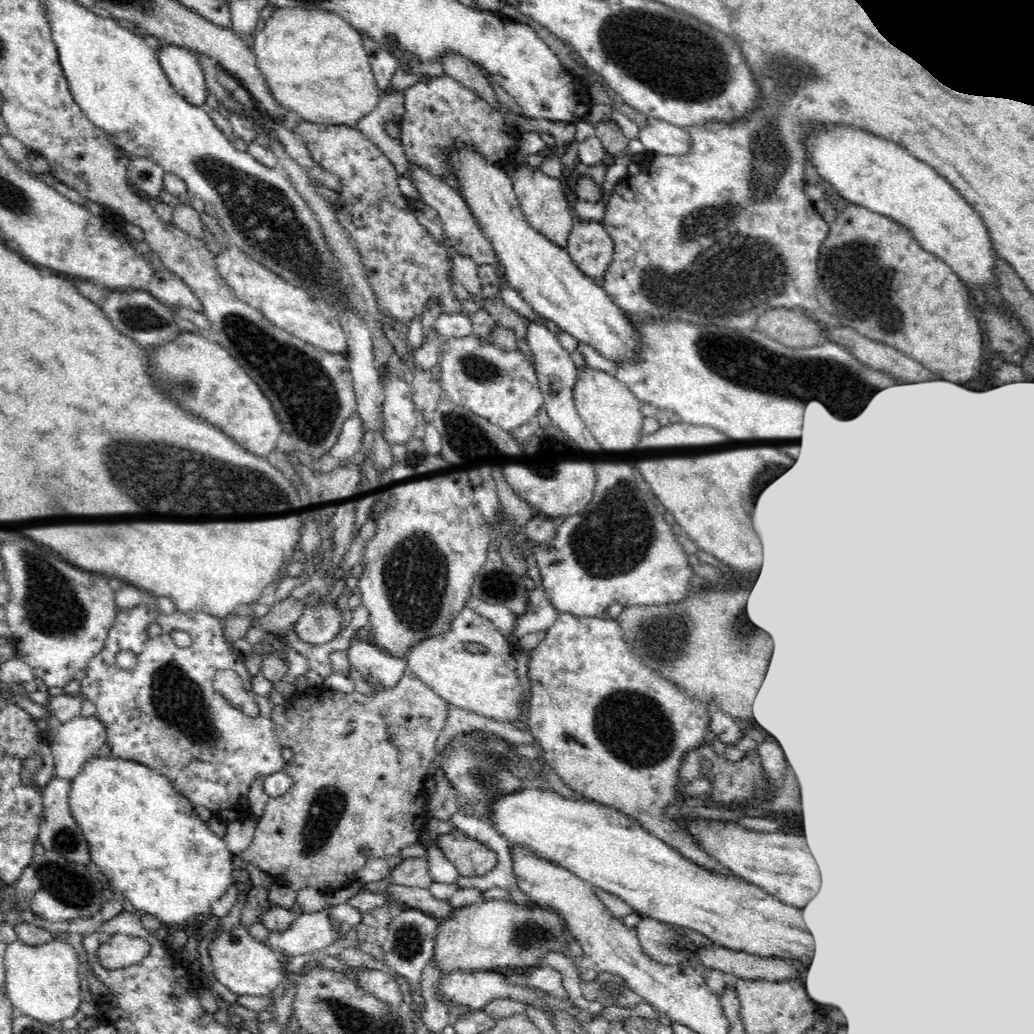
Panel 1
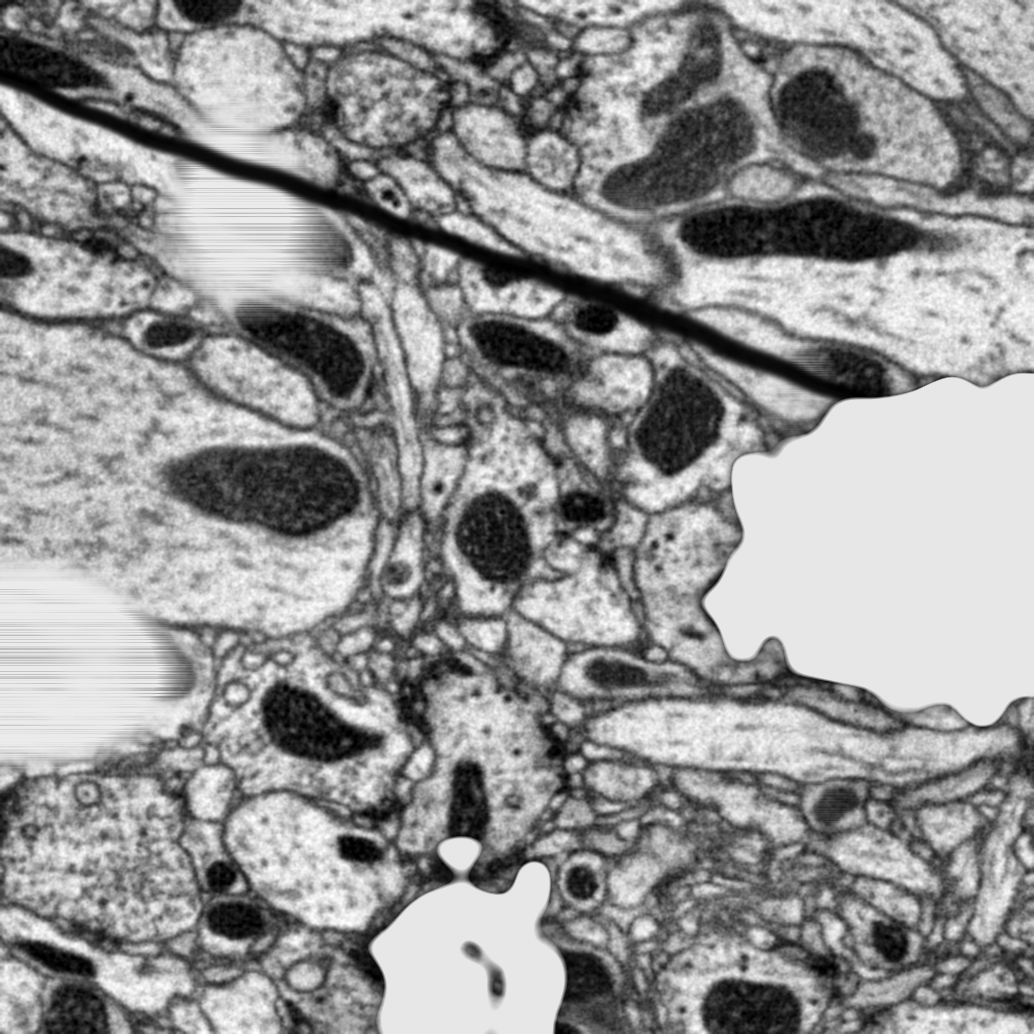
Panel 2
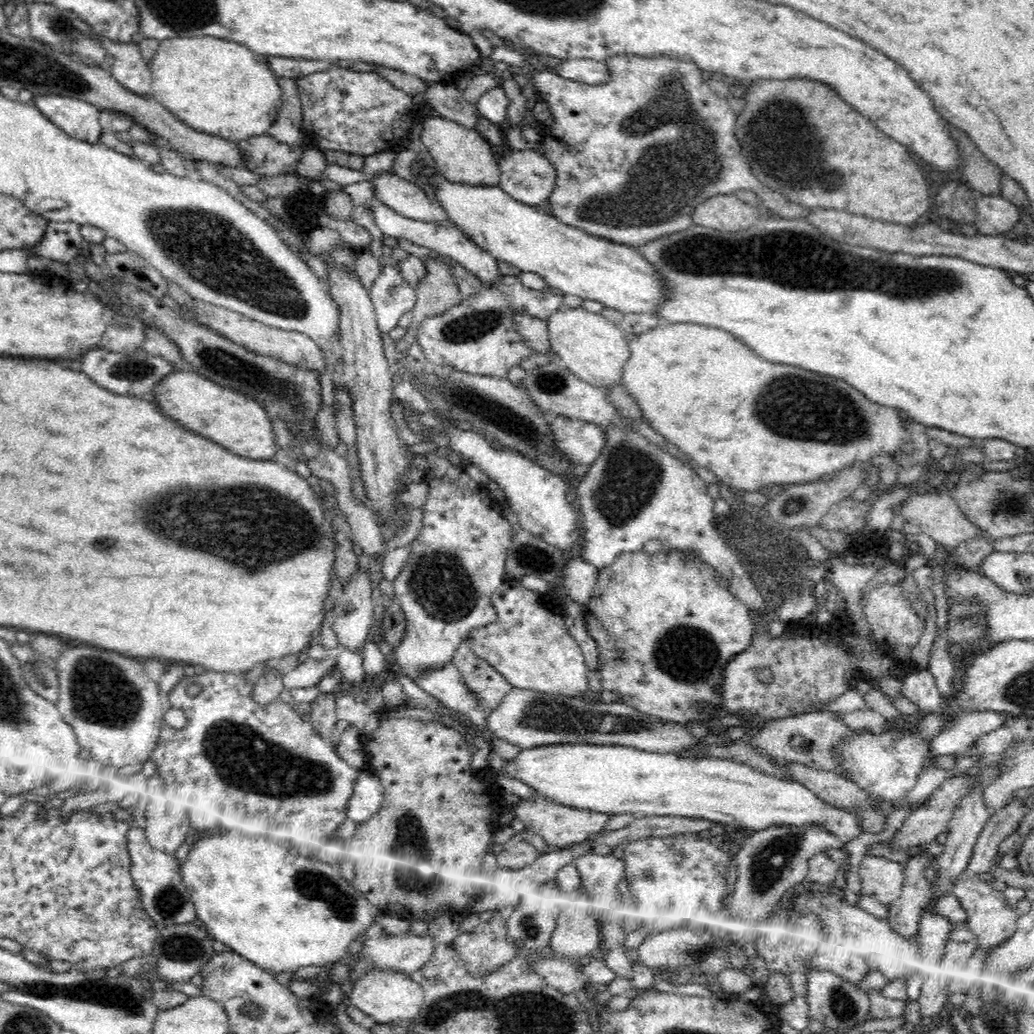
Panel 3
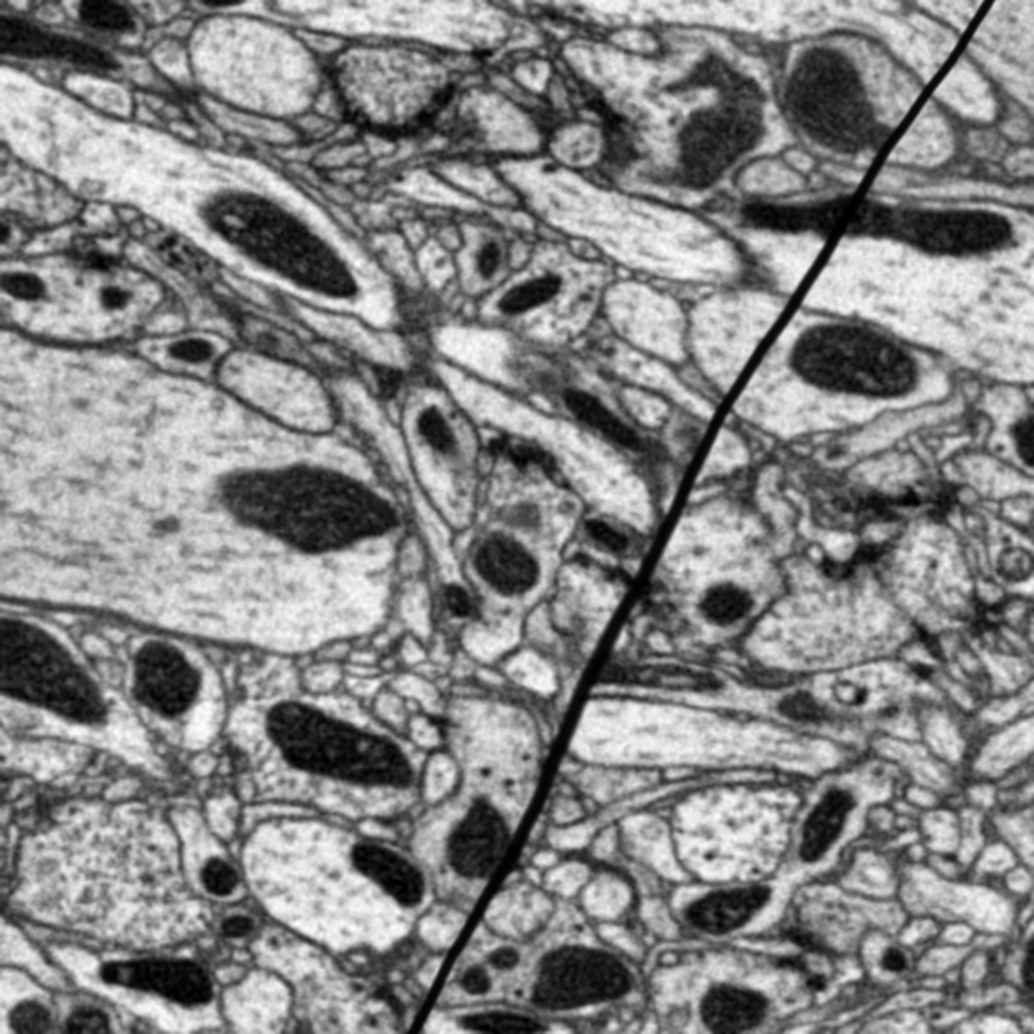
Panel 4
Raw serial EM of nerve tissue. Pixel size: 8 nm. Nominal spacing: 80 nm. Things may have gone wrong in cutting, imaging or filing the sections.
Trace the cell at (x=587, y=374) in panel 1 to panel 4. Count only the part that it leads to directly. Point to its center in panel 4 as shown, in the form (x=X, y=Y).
(x=652, y=319)

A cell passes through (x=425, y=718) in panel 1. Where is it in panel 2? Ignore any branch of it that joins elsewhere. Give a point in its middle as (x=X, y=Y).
(x=496, y=771)

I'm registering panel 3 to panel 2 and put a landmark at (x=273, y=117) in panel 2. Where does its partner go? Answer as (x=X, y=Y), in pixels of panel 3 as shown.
(x=246, y=122)

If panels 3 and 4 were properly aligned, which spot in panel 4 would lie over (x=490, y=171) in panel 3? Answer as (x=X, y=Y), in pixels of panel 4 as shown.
(x=532, y=140)

